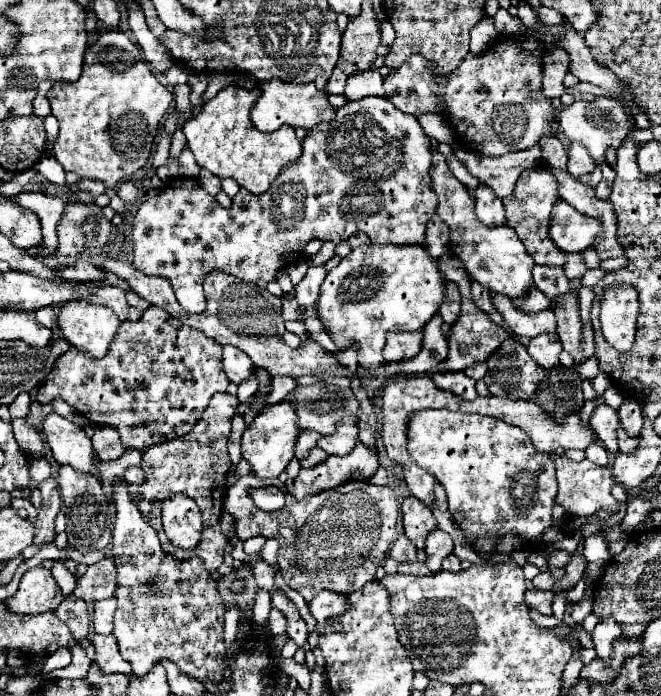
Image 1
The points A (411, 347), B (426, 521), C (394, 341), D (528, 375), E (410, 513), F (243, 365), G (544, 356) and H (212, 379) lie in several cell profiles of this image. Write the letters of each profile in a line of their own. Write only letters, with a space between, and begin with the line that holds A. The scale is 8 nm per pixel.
A C
B E
D
F
G
H

